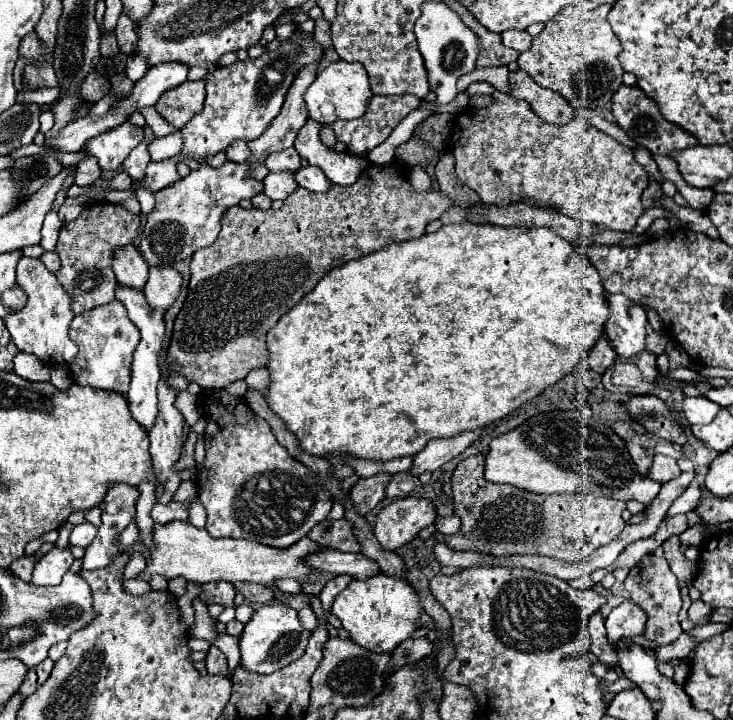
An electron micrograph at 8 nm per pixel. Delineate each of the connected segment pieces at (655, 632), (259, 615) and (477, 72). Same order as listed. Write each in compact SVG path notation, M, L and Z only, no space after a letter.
M654 555L642 557L642 561L636 567L630 569L630 575L626 577L624 587L630 593L630 599L648 613L648 623L646 623L646 635L644 637L654 641L656 645L674 643L678 639L678 635L682 633L682 627L678 623L678 611L682 607L682 599L680 599L678 581L674 579L674 573L670 573L670 567L668 567L666 559L664 557L654 557Z
M264 605L252 615L252 619L244 627L244 633L240 635L240 653L242 653L240 665L246 671L260 673L260 675L274 673L286 667L288 663L296 661L304 653L308 637L310 637L310 631L302 627L302 623L298 621L298 613L292 607Z
M486 67L486 69L474 69L472 73L466 73L462 79L458 79L458 89L464 91L474 81L488 81L498 91L510 93L510 81L508 81L508 69L506 67Z

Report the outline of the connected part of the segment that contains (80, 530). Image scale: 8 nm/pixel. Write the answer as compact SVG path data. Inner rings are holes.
M88 521L74 525L72 533L70 533L70 545L78 545L78 547L88 547L94 541L96 535L96 527Z

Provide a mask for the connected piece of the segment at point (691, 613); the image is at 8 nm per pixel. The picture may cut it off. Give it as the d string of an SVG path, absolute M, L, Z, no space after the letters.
M702 601L692 603L688 609L688 619L696 625L704 625L706 621L710 621L710 615L712 615L712 609L706 607L706 603L702 603Z

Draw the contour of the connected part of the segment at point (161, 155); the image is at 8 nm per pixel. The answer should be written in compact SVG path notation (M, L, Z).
M176 131L176 133L172 133L172 135L166 135L166 137L162 137L162 139L154 139L154 141L150 143L152 161L164 161L164 159L170 159L170 157L180 155L182 145L184 145L184 139L182 139L180 131Z

